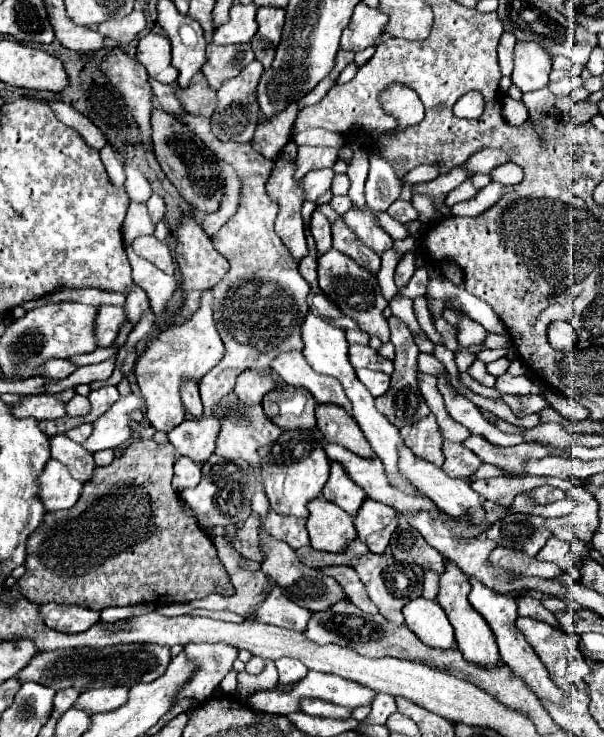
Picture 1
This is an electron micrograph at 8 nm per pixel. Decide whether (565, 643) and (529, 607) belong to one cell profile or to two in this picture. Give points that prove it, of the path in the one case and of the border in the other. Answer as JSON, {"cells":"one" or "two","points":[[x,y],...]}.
{"cells":"two","points":[[518,617],[533,618],[536,621],[546,622],[553,628],[562,629]]}

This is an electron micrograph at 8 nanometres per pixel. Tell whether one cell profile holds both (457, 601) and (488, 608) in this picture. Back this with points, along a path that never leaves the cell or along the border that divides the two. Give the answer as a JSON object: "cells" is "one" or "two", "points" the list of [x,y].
{"cells":"two","points":[[468,577],[469,584],[471,585],[471,591],[468,595],[470,605],[481,614],[482,619],[485,619],[485,622],[493,631],[502,665]]}

